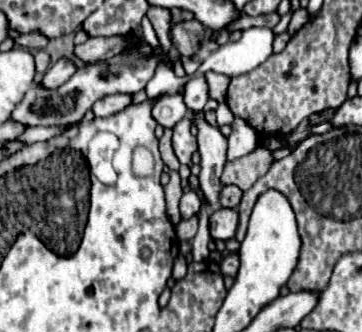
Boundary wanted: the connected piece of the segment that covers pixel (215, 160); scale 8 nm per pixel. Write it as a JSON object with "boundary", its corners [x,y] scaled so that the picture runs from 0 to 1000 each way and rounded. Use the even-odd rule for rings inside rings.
{"boundary":[[[528,337],[528,361],[550,392],[550,404],[544,404],[550,464],[555,464],[550,548],[555,548],[555,572],[566,584],[566,596],[583,614],[605,596],[605,578],[610,578],[605,530],[610,530],[610,512],[622,494],[627,416],[605,398],[605,386],[588,386],[572,373],[566,337]]]}

